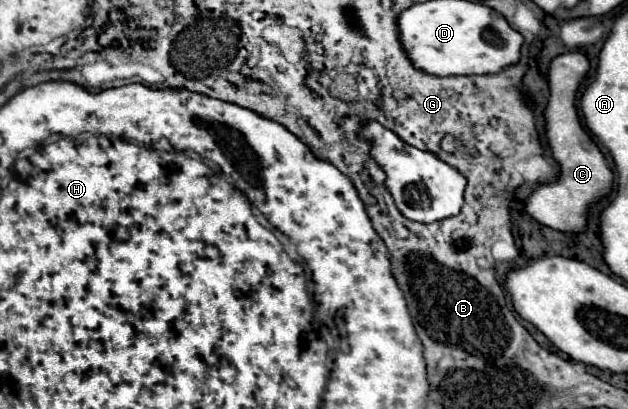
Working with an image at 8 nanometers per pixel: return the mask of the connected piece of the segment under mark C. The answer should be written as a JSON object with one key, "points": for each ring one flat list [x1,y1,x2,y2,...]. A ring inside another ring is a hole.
{"points":[[578,51,562,53,550,61,550,71,548,71,550,99,544,109,544,121,546,121,548,147,552,151,554,161,560,165,560,177,554,183,538,185,524,201,526,211,538,223,558,231,572,231,572,233,584,231,586,209,592,203,596,203,600,197,608,195,612,187,612,171,606,165,606,159,600,153,600,149,594,145,594,141,590,141,590,135,582,129,574,107,576,91,588,69,590,69,588,59]]}

